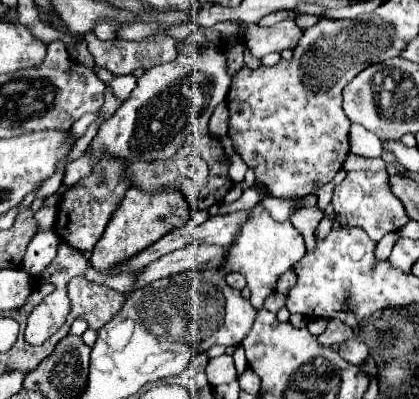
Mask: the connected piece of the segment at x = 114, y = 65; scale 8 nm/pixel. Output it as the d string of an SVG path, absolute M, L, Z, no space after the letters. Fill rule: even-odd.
M90 31L84 38L96 64L110 70L116 76L132 74L142 66L146 66L148 70L156 64L176 60L176 40L172 36L152 36L140 42L120 38L102 42Z

